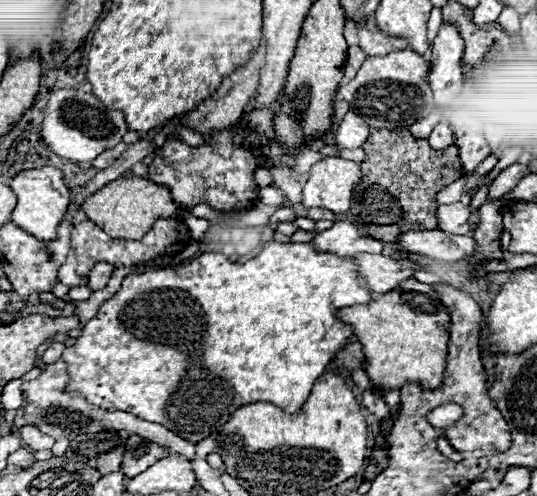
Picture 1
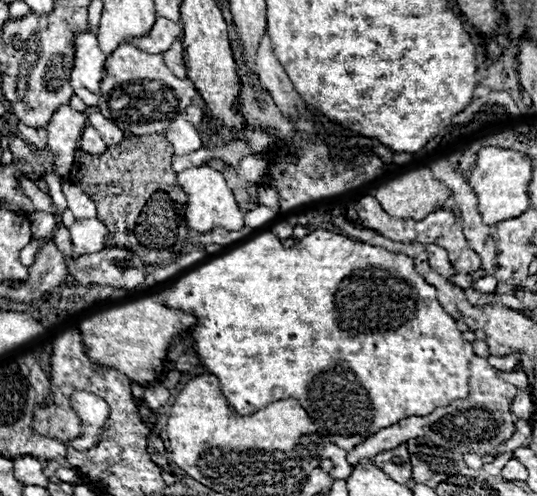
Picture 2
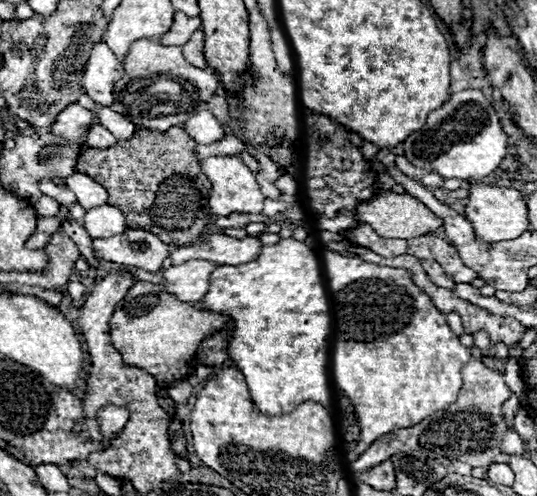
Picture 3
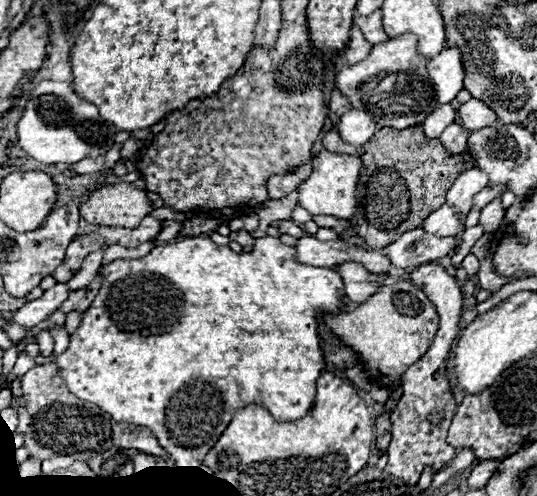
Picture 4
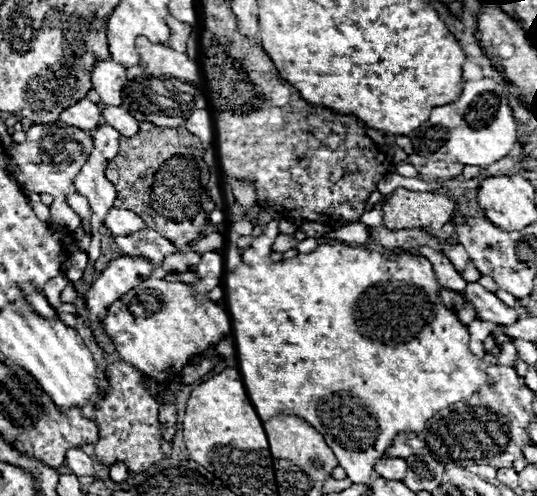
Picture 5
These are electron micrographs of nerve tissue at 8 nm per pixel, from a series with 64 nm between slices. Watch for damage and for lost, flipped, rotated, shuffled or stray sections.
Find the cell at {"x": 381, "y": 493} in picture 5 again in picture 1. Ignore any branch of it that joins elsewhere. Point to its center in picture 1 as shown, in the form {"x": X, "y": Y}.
{"x": 174, "y": 473}

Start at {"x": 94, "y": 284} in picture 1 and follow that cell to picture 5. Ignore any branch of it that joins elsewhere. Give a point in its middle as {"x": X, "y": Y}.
{"x": 449, "y": 279}

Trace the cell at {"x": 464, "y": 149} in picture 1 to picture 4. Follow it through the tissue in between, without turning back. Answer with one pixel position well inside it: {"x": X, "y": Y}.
{"x": 474, "y": 115}

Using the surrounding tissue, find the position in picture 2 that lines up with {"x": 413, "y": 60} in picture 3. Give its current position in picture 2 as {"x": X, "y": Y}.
{"x": 436, "y": 59}

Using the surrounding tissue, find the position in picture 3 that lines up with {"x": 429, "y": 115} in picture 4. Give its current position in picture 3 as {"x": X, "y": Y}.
{"x": 128, "y": 118}

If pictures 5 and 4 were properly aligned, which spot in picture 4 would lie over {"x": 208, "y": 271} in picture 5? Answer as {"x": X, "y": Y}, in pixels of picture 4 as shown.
{"x": 348, "y": 274}

